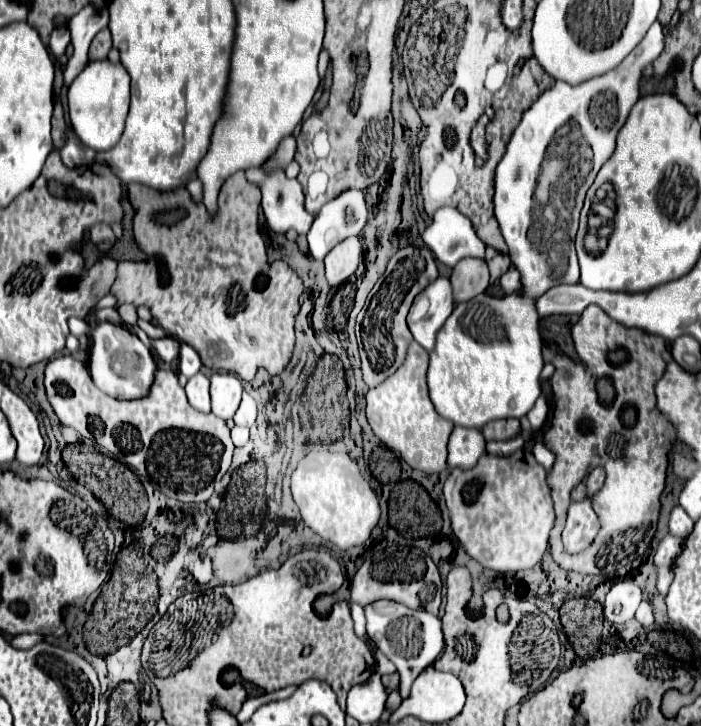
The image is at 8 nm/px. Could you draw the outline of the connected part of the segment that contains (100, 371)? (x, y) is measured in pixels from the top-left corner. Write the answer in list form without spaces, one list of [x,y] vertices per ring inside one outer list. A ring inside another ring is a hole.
[[[97,323],[89,333],[91,349],[89,349],[89,373],[93,383],[107,395],[115,399],[141,399],[149,393],[153,385],[153,377],[157,373],[157,363],[153,353],[145,343],[139,341],[137,335],[129,333],[123,325],[113,323]],[[141,359],[143,359],[143,383],[141,383]]]

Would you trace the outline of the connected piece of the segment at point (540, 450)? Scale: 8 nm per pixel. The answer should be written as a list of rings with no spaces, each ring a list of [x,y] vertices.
[[[537,441],[537,443],[533,445],[533,455],[535,455],[535,459],[537,459],[539,465],[543,465],[547,471],[551,471],[551,467],[553,467],[553,463],[555,463],[555,455],[553,455],[541,441]]]

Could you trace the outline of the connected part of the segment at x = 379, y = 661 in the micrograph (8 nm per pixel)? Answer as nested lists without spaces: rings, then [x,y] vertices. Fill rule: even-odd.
[[[379,649],[375,651],[375,671],[379,675],[391,675],[391,673],[395,673],[395,665]]]

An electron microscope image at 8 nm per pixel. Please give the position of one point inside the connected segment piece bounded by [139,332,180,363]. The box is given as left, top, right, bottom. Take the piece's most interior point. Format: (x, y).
(167, 349)

